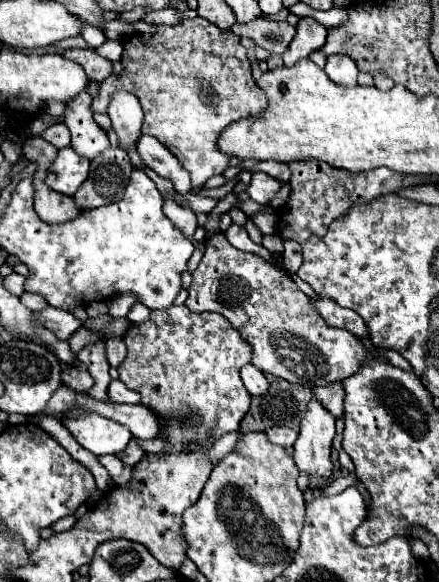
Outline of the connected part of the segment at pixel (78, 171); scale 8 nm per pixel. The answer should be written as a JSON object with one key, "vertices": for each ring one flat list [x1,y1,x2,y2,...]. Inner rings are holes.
{"vertices":[[63,147,57,159,51,163,45,181,53,191,71,197,75,195,79,185,87,179,87,173,89,173,89,159,77,155,71,147]]}

